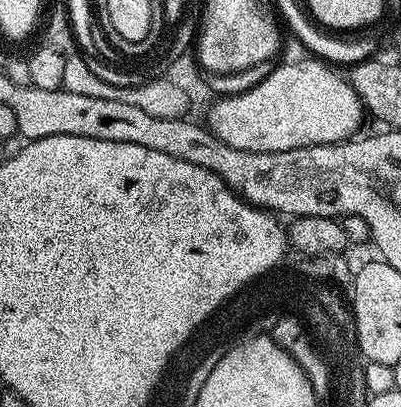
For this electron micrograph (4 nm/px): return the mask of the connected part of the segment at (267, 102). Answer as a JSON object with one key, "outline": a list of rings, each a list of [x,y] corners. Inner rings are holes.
{"outline":[[[310,60],[312,62],[288,62],[285,66],[280,66],[277,70],[272,70],[264,79],[261,80],[257,86],[249,88],[245,94],[232,94],[229,98],[220,98],[212,106],[212,111],[208,114],[206,119],[207,125],[210,127],[212,133],[217,134],[226,144],[230,144],[230,148],[238,148],[246,152],[286,152],[294,148],[302,148],[303,146],[321,146],[322,144],[330,144],[331,142],[347,142],[357,133],[356,130],[360,126],[360,121],[366,118],[366,109],[360,98],[357,96],[354,88],[348,82],[347,77],[335,74],[331,65],[325,64],[320,60]]]}

